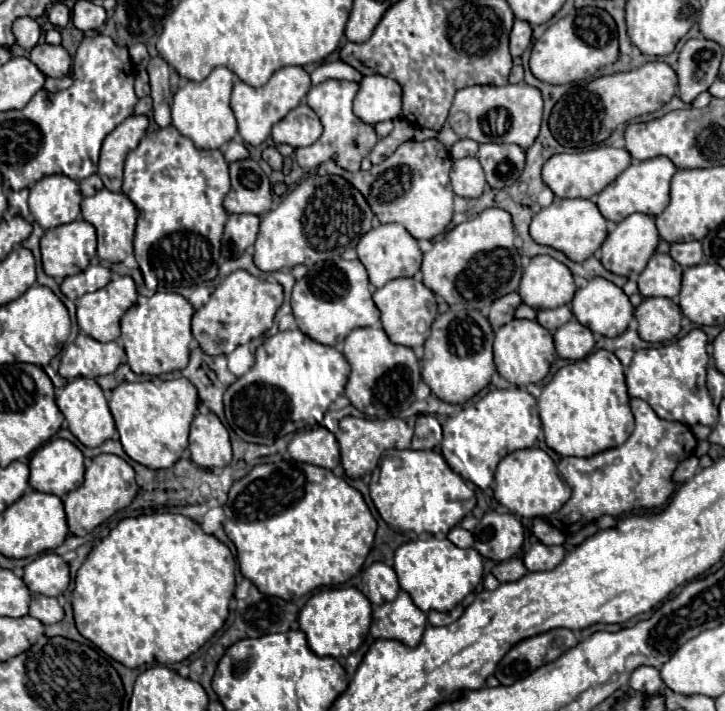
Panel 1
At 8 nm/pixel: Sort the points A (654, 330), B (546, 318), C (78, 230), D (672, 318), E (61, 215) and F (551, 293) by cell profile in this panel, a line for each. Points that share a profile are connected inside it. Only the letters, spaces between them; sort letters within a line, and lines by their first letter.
A D
B
C
E
F

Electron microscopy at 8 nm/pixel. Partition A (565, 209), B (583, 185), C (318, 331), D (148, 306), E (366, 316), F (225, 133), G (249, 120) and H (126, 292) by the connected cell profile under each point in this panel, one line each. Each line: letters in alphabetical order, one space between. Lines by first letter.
A
B
C E
D
F
G
H

